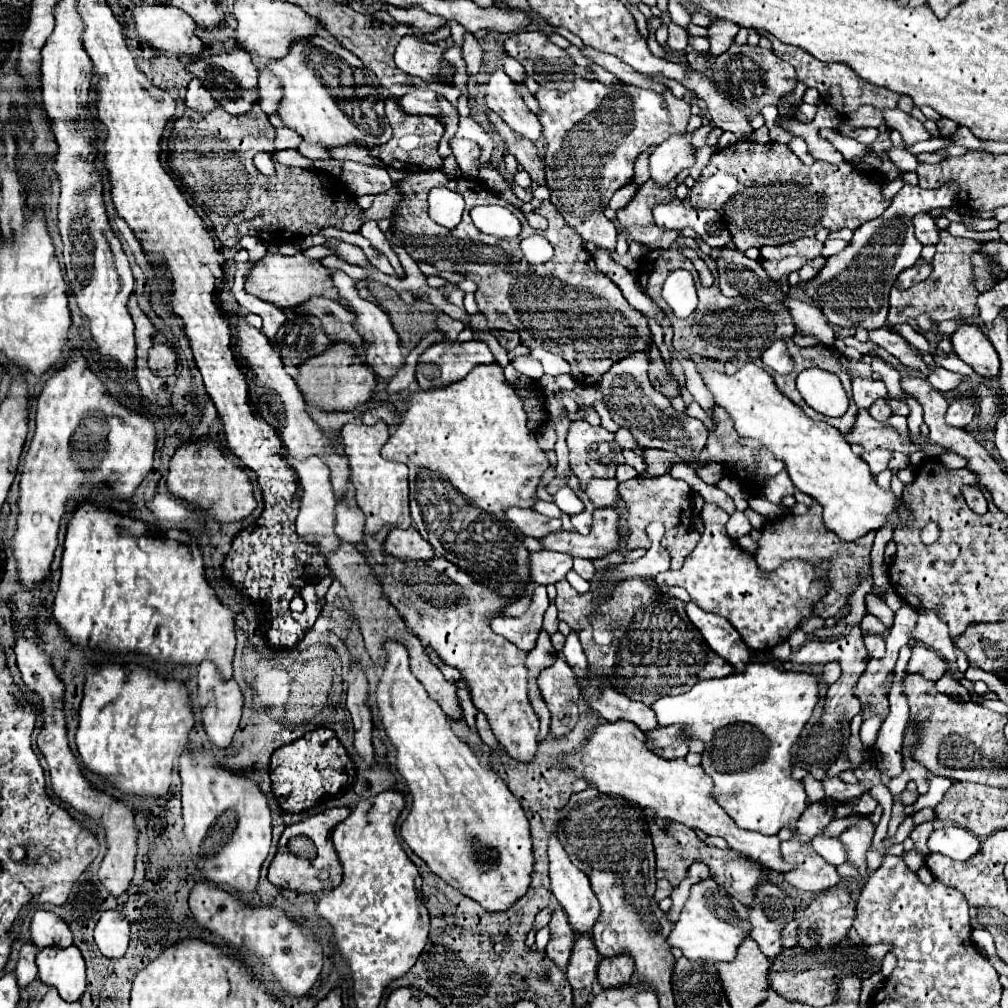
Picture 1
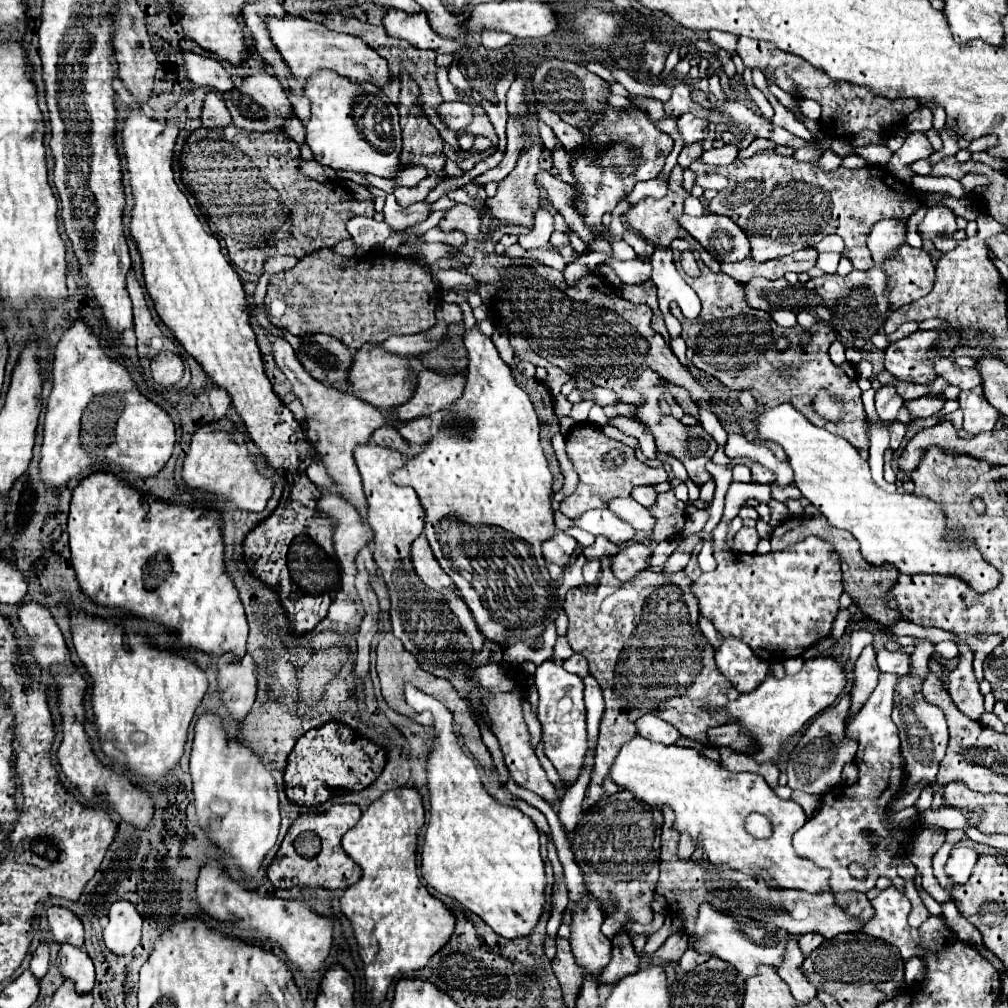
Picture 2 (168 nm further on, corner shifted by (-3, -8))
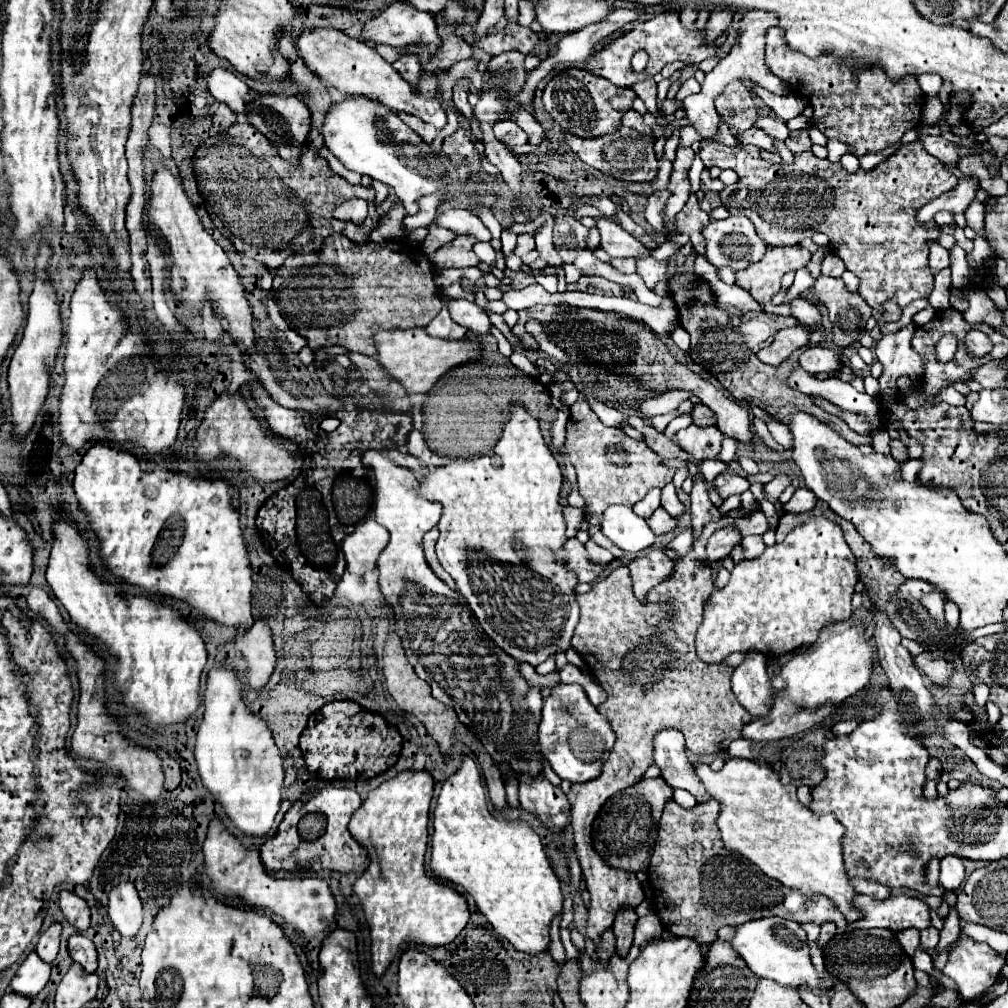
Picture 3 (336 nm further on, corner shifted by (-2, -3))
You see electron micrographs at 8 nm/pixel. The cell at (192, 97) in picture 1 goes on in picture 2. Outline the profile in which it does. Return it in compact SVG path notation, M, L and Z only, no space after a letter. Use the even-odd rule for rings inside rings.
M208 93L204 99L204 109L202 109L202 127L204 129L216 129L216 127L228 127L232 123L230 111L226 109L224 101L220 99L218 93Z

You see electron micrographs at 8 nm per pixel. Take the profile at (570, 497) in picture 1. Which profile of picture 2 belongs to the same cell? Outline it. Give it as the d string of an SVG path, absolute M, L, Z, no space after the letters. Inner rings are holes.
M610 509L586 511L582 517L574 519L574 523L576 523L576 527L580 527L592 535L606 537L610 543L614 543L618 547L634 541L634 537L636 537L636 529L632 529L630 523L622 521Z

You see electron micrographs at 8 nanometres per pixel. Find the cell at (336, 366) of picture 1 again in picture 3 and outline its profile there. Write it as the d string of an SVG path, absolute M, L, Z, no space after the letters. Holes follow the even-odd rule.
M423 328L377 332L373 340L377 348L377 362L393 380L397 380L407 390L407 394L427 392L449 368L481 356L481 346L477 342L439 340L439 338L429 336Z

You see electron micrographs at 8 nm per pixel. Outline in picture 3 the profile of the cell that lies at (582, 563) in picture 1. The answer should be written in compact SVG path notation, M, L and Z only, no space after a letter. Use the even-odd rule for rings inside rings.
M589 540L589 542L585 544L585 548L587 548L589 560L591 560L593 564L609 564L609 562L613 560L613 554L611 554L609 550L605 550L605 548L597 546L593 540Z

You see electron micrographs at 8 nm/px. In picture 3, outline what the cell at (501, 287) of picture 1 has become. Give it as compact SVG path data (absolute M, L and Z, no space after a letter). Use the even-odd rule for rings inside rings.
M567 304L559 306L533 306L529 310L519 312L519 322L513 326L513 334L521 338L523 344L531 350L539 350L539 342L535 336L525 332L527 320L539 320L545 334L551 342L555 342L565 354L571 356L573 362L587 364L597 374L617 374L617 376L629 376L645 390L651 390L655 394L665 394L671 390L689 390L693 396L697 396L703 404L711 408L711 412L717 416L717 428L739 440L739 442L751 442L753 434L749 430L749 410L729 396L725 396L721 390L717 390L713 384L703 380L699 374L691 372L687 364L681 364L675 360L675 356L669 352L669 348L659 340L659 336L649 330L643 322L619 316L615 312L603 312L593 308L573 308Z

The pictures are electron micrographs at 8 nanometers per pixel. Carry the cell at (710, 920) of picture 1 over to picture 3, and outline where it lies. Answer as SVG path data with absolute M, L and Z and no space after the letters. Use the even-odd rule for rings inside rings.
M771 916L739 924L735 926L731 946L735 948L735 952L739 952L749 970L759 978L771 978L783 986L793 986L793 988L797 988L799 984L807 984L811 990L821 990L821 992L827 992L831 986L837 984L837 980L831 974L827 974L825 980L819 978L809 960L807 936L803 928L793 920Z

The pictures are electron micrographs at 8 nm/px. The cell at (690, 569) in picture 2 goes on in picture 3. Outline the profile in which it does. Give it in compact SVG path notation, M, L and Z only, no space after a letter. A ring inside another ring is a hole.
M733 526L717 530L707 541L707 564L715 564L717 560L729 556L731 548L741 540L741 534L737 530L733 530Z

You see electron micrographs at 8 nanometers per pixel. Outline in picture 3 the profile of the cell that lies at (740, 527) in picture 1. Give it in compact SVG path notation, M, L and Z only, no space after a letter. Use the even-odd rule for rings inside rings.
M745 536L741 540L741 546L743 546L743 552L745 552L745 558L757 558L763 554L765 550L765 544L763 544L763 538L761 536Z

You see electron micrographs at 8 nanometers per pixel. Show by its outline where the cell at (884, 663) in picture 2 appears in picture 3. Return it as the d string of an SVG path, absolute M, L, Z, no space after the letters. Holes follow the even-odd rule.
M931 652L913 656L913 662L917 668L921 668L933 680L933 684L943 684L953 674L953 666L947 660L935 658Z

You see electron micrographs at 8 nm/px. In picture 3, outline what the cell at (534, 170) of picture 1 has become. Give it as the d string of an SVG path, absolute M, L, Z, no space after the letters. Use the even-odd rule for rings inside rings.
M595 218L597 230L601 232L601 248L609 256L619 256L619 258L645 258L647 248L637 242L627 230L623 230L619 224L607 220L607 218Z

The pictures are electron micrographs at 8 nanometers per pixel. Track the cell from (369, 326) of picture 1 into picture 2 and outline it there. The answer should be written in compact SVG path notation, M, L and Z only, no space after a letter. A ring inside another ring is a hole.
M420 417L414 419L412 423L396 423L398 425L398 433L408 441L408 443L416 443L416 445L424 445L432 439L432 421L428 417Z

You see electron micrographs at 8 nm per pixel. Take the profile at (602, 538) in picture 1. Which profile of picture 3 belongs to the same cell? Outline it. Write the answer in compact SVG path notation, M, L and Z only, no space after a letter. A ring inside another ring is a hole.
M651 548L645 550L639 558L633 558L627 562L627 568L631 570L631 580L633 580L633 594L639 600L645 600L645 594L669 578L673 572L673 560L667 558L665 550L661 548Z

